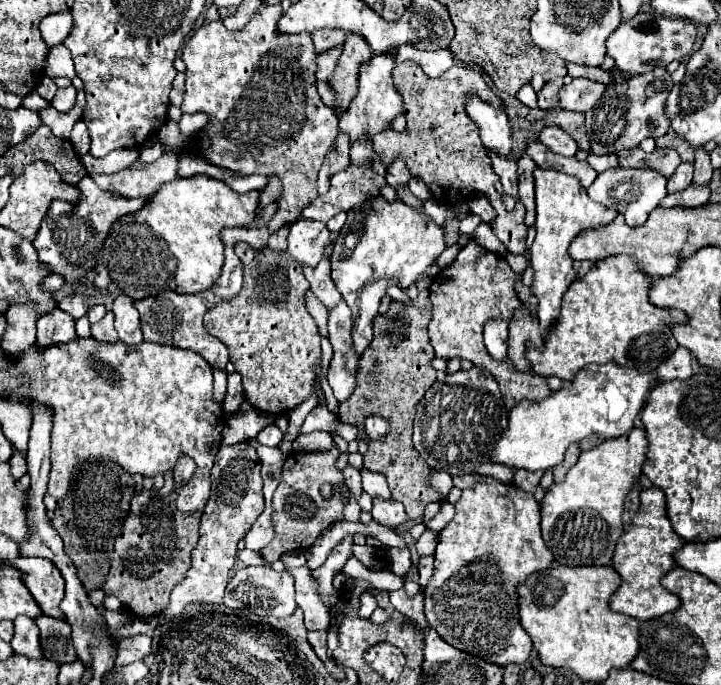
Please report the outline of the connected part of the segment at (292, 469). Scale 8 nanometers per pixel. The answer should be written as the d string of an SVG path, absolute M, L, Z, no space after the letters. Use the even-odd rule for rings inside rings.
M331 447L329 451L321 453L303 453L293 451L287 455L283 463L283 475L281 483L273 495L273 523L275 523L275 539L263 549L263 557L273 563L283 553L295 553L309 549L315 539L325 531L331 529L337 521L343 521L343 493L341 487L345 485L343 473L337 469L337 459L341 451L339 447ZM331 483L333 493L331 497L321 497L321 485Z

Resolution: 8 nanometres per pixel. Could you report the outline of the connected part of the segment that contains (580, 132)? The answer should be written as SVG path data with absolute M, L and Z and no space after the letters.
M551 109L545 117L545 125L557 125L563 127L565 133L569 133L575 143L579 145L579 149L589 151L589 141L585 137L585 115L581 113L573 113L573 111L565 111L565 109Z

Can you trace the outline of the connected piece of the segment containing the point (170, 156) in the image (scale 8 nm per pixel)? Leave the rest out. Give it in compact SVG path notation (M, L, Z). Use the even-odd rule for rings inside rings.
M165 153L151 165L135 161L131 167L113 175L93 175L101 189L113 189L123 197L149 197L159 185L177 177L177 153Z

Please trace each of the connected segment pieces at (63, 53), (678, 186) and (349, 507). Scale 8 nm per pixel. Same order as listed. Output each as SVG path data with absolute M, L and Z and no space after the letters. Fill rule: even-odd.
M63 43L51 47L43 71L45 71L49 77L69 77L69 79L75 77L75 67L73 67L71 55L69 55L69 51L63 47Z
M681 163L675 169L675 173L671 175L671 179L667 181L667 191L669 193L677 193L677 191L687 189L687 185L691 185L691 179L693 179L693 165Z
M343 489L343 493L347 495L347 505L345 505L345 521L361 521L361 507L355 503L353 495L347 493L347 489Z

